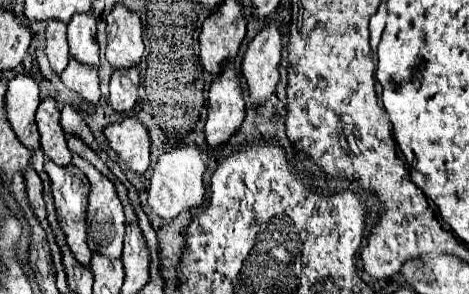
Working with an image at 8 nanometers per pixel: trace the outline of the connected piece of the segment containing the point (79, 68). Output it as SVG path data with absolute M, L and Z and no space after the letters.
M69 56L69 66L63 70L61 80L67 88L79 92L85 100L97 104L99 100L99 74L97 68L81 64L75 56Z

